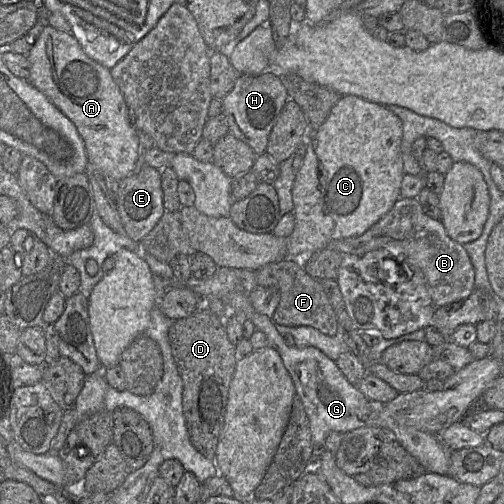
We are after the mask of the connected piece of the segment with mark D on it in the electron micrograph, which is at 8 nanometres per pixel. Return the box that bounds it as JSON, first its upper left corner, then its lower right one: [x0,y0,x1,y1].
[168,305,237,460]

